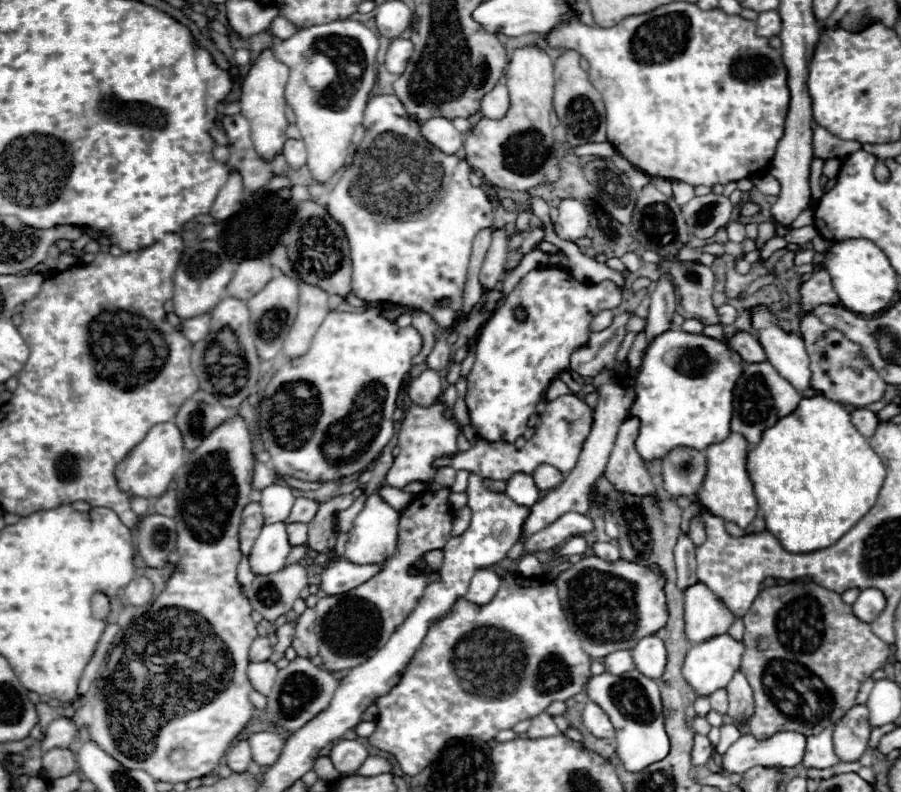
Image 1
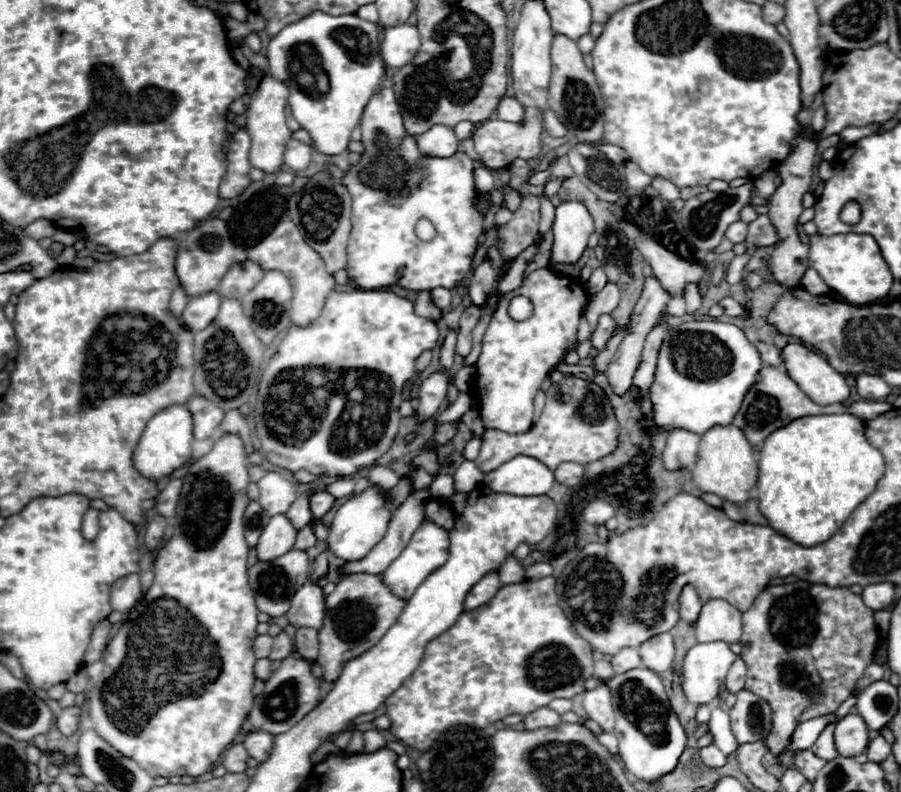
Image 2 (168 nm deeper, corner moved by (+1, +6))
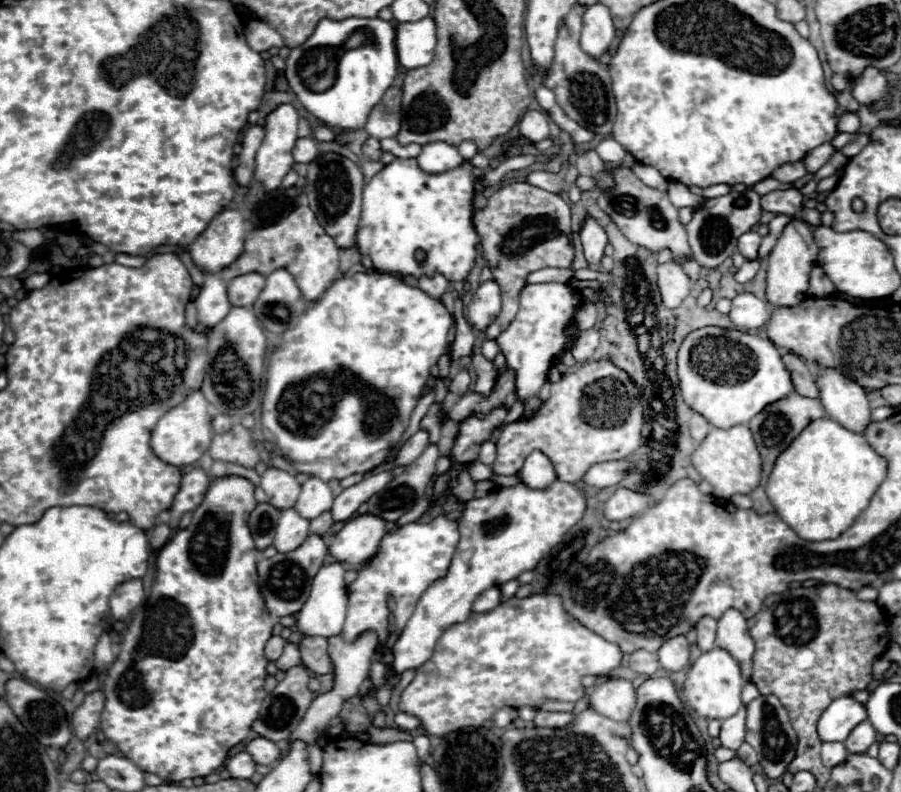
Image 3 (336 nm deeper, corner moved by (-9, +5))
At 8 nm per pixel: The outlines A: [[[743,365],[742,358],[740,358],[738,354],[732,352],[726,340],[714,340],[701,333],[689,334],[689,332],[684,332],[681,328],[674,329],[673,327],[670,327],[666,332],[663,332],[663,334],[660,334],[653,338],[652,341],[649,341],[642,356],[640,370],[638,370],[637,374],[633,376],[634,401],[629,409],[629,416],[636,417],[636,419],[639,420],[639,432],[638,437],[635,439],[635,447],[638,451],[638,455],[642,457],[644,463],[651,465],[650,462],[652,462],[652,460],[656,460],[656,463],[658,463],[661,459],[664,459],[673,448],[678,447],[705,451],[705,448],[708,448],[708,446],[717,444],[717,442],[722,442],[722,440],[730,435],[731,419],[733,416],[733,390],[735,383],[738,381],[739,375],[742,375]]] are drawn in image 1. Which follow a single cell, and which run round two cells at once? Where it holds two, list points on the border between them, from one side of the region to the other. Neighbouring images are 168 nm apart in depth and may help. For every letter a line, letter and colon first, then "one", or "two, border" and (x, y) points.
A: one

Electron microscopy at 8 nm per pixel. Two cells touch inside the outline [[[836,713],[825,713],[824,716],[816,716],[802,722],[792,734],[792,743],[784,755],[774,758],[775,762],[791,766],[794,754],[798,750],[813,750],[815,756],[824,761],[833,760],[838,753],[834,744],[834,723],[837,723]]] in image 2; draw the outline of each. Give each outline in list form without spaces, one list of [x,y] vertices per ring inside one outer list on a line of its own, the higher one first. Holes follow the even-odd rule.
[[[825,713],[824,716],[816,716],[816,718],[802,722],[792,734],[792,743],[788,751],[784,755],[776,756],[775,762],[785,764],[783,767],[791,766],[794,761],[794,754],[798,750],[811,749],[825,728],[828,728],[829,724],[837,722],[836,713]]]
[[[829,724],[829,727],[825,728],[811,748],[813,754],[824,761],[833,760],[838,755],[834,744],[834,728],[834,724]]]

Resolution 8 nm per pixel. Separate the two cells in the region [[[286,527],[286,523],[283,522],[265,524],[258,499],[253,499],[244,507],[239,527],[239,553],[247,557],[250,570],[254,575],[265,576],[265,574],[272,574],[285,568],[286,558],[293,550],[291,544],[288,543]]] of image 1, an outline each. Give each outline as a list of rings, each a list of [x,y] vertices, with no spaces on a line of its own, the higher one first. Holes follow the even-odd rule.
[[[253,499],[242,511],[239,527],[239,553],[243,557],[250,554],[252,545],[265,526],[262,507],[258,499]]]
[[[275,522],[265,524],[262,528],[250,554],[247,555],[250,570],[254,575],[265,576],[285,568],[286,558],[293,550],[288,543],[286,527],[286,523]]]

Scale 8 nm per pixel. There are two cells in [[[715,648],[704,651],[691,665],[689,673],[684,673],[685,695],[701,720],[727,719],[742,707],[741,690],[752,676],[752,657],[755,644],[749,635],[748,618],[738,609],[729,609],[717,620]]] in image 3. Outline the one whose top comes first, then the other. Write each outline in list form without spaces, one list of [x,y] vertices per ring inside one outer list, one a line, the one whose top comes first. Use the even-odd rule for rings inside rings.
[[[729,609],[717,620],[715,646],[725,649],[739,662],[744,682],[751,680],[755,644],[751,635],[749,635],[748,618],[744,617],[738,609]]]
[[[715,647],[710,651],[704,651],[703,655],[691,665],[689,673],[684,673],[685,695],[688,705],[691,705],[701,720],[727,719],[735,715],[742,707],[741,690],[744,679],[739,662],[731,653]]]

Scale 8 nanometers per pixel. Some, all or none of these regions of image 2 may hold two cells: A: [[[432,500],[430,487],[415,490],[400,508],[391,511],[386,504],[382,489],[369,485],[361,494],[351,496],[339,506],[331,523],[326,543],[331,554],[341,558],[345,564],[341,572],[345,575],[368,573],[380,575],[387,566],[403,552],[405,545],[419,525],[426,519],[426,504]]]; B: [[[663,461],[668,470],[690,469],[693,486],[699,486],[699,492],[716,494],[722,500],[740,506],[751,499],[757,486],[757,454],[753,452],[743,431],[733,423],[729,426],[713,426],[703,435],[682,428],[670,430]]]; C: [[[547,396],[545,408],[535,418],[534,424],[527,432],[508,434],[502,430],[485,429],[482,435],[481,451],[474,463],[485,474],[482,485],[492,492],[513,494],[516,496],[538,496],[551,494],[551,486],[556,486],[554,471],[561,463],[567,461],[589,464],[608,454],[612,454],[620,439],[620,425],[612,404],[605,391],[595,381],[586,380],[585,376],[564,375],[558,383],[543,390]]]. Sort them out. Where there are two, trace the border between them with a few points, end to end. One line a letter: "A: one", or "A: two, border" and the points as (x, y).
A: two, border (393, 511), (384, 536), (361, 559), (345, 563)
B: two, border (701, 435), (697, 452), (692, 469)
C: two, border (553, 471), (536, 457), (521, 453), (485, 474)

